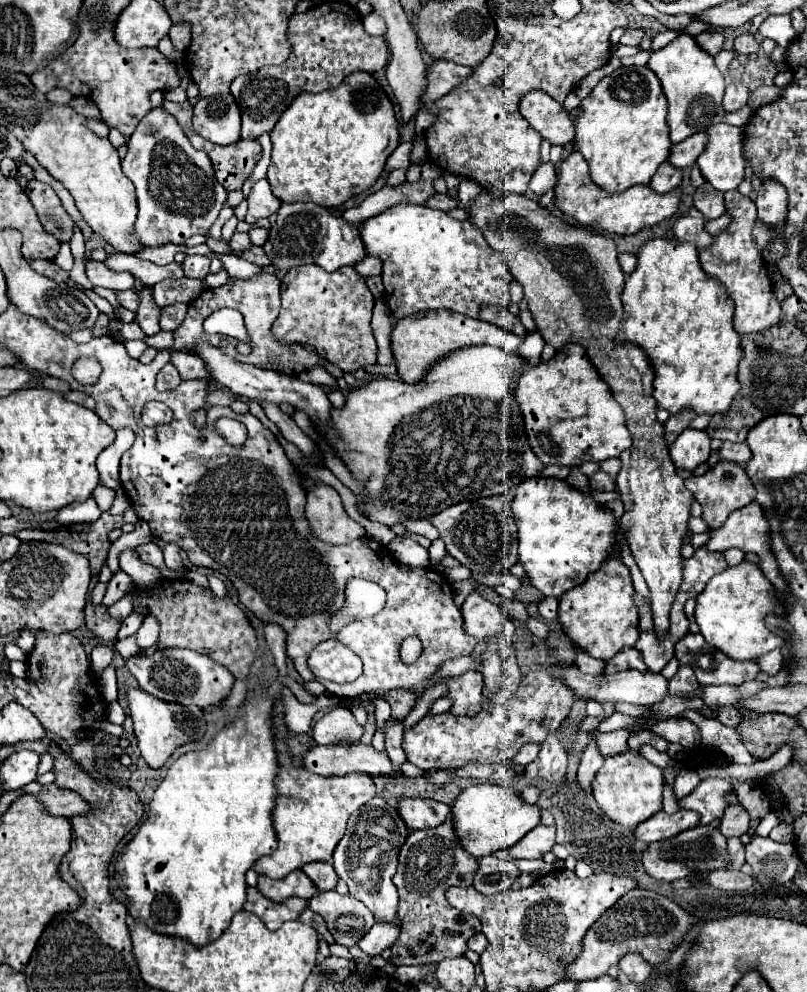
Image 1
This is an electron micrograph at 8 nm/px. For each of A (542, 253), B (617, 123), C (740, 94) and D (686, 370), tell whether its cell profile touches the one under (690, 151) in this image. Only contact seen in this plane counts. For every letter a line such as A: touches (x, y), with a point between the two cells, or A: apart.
A: apart
B: touches (669, 153)
C: apart
D: apart

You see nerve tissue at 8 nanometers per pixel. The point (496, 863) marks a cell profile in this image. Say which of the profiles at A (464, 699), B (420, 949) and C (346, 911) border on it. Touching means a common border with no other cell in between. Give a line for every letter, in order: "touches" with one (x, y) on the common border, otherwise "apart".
A: apart
B: touches (475, 872)
C: apart

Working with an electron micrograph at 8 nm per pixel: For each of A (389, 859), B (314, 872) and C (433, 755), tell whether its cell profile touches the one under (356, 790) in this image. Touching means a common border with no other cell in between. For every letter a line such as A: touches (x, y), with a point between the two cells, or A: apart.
A: touches (346, 825)
B: touches (316, 861)
C: apart

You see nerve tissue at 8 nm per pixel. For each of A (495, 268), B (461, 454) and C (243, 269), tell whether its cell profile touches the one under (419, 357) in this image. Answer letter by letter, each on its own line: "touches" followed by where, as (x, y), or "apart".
A: touches (437, 309)
B: touches (450, 353)
C: apart

